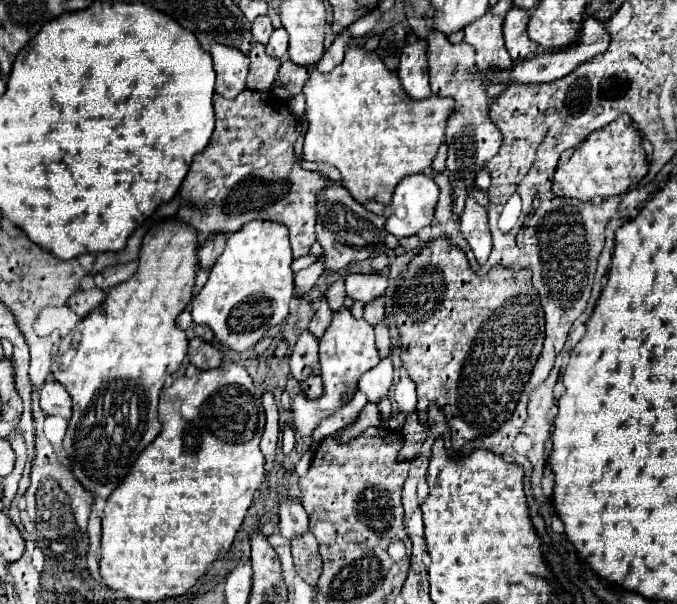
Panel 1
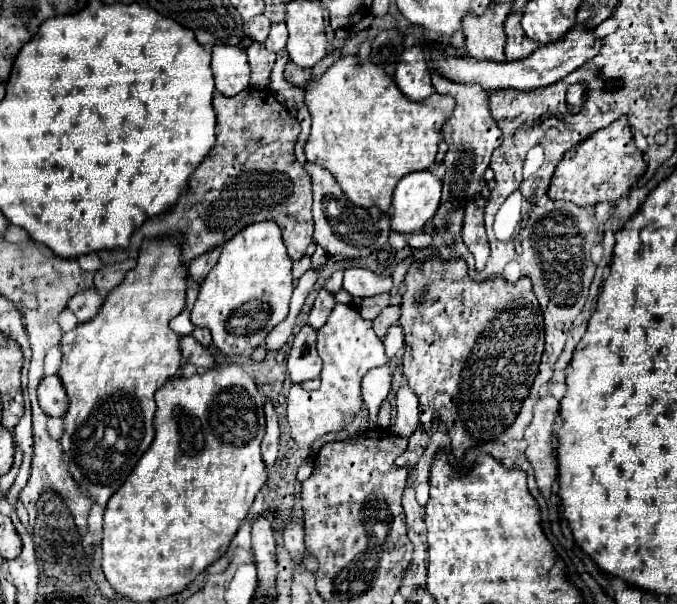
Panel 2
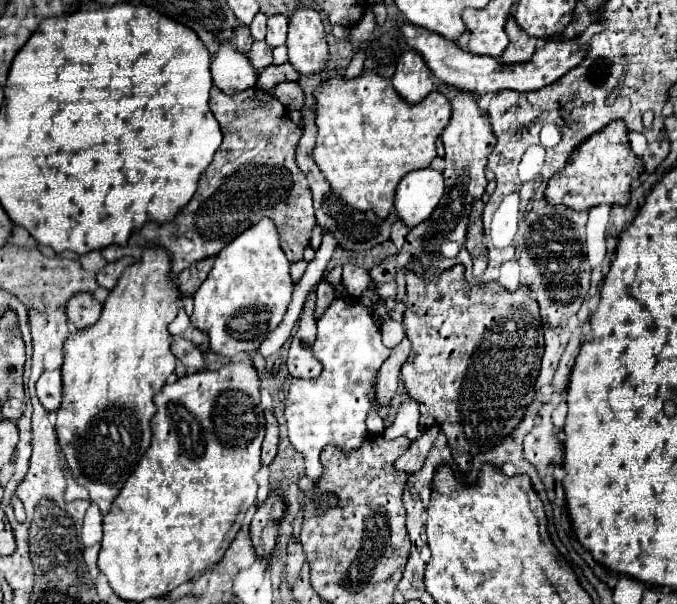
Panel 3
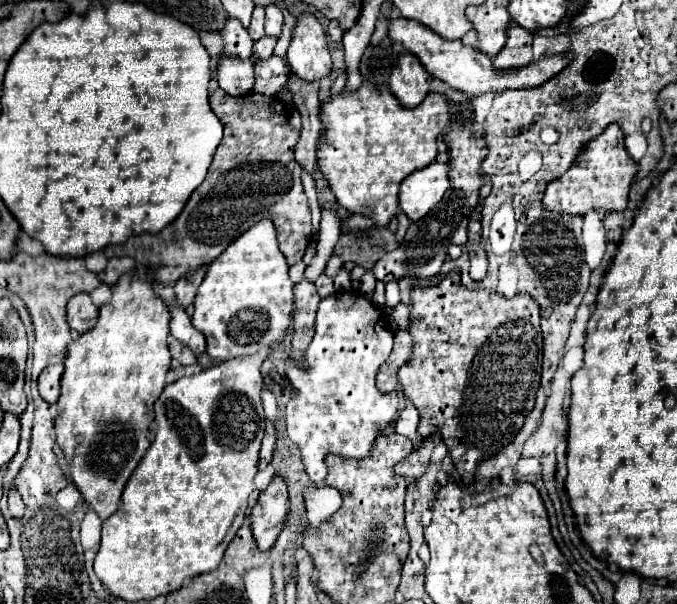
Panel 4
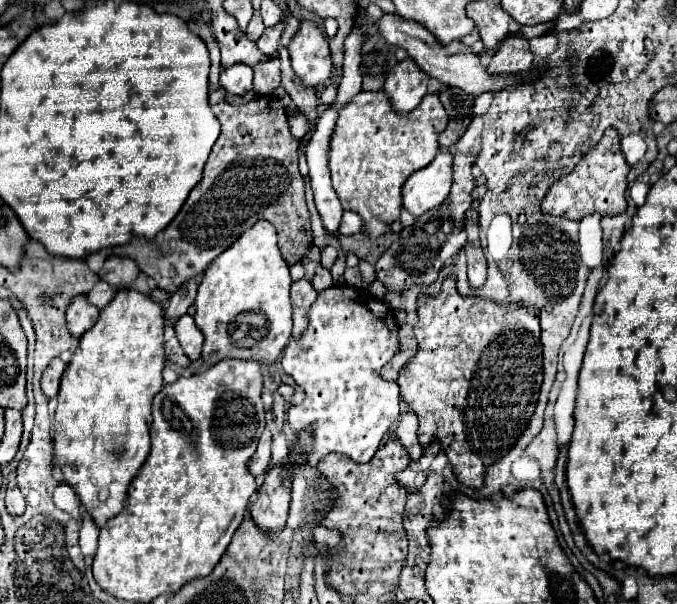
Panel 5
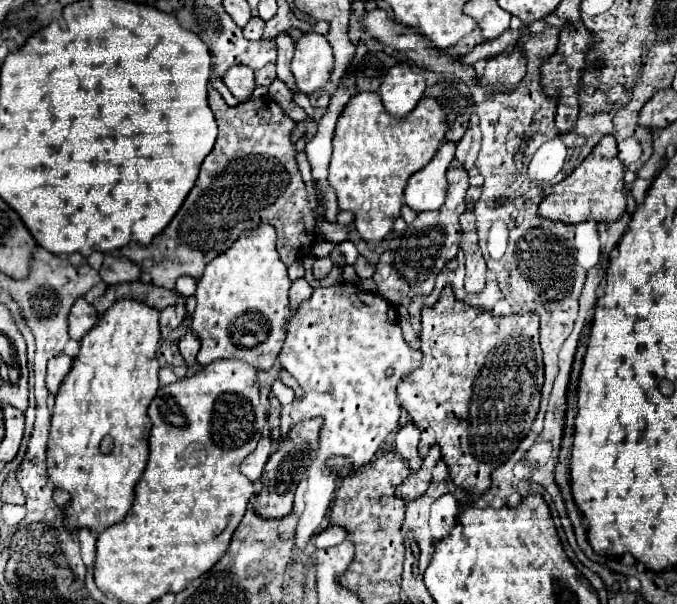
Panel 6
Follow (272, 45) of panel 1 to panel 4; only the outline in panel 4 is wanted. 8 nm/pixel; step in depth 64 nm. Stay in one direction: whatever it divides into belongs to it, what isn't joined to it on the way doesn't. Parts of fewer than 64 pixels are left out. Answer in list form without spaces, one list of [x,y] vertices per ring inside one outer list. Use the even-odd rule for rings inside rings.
[[[268,4],[266,6],[266,34],[278,38],[280,30],[282,30],[282,12],[278,6]]]

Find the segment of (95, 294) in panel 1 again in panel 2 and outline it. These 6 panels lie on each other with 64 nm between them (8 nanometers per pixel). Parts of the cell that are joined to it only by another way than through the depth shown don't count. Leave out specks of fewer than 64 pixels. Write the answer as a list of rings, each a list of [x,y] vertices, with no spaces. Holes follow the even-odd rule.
[[[84,290],[70,298],[68,310],[78,318],[78,324],[84,324],[84,322],[90,322],[92,318],[96,318],[96,314],[102,308],[102,302],[104,300],[98,296],[96,290]]]

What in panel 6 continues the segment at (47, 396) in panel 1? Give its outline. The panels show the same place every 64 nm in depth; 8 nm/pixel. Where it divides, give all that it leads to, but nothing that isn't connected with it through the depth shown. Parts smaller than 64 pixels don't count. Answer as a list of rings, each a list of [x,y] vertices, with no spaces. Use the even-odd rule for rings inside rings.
[[[60,354],[60,356],[54,356],[50,362],[48,362],[48,376],[46,376],[46,386],[52,394],[58,392],[58,386],[62,384],[64,376],[70,372],[72,368],[72,362],[74,358],[72,356],[66,356],[66,354]]]

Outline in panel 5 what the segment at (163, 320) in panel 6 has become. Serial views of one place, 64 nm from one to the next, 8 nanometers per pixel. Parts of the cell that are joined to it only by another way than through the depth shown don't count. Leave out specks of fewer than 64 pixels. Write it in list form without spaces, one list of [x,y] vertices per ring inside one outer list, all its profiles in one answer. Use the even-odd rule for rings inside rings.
[[[188,280],[180,290],[176,290],[172,294],[172,298],[168,300],[166,308],[164,308],[164,320],[166,326],[172,326],[178,318],[182,318],[188,310],[188,306],[194,302],[196,298],[196,288],[198,288],[198,280]]]

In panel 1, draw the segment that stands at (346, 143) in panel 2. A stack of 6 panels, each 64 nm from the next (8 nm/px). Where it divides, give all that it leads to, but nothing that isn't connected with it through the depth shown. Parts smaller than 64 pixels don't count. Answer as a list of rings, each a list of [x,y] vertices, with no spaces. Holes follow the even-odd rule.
[[[348,48],[342,64],[338,64],[328,74],[314,70],[304,88],[304,96],[306,116],[310,122],[310,128],[304,136],[304,158],[338,168],[342,186],[360,204],[376,200],[384,206],[390,206],[396,184],[404,176],[418,174],[432,164],[444,140],[446,118],[454,112],[452,98],[432,94],[424,100],[412,100],[400,86],[398,76],[390,72],[374,52],[366,52],[364,48]]]

